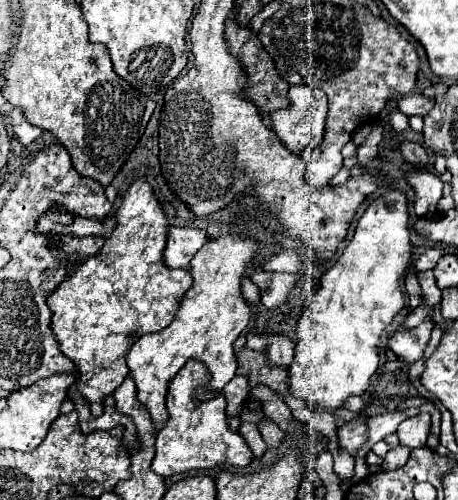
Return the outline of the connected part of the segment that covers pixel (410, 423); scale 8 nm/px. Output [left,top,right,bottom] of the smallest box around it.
[397,415,431,449]

